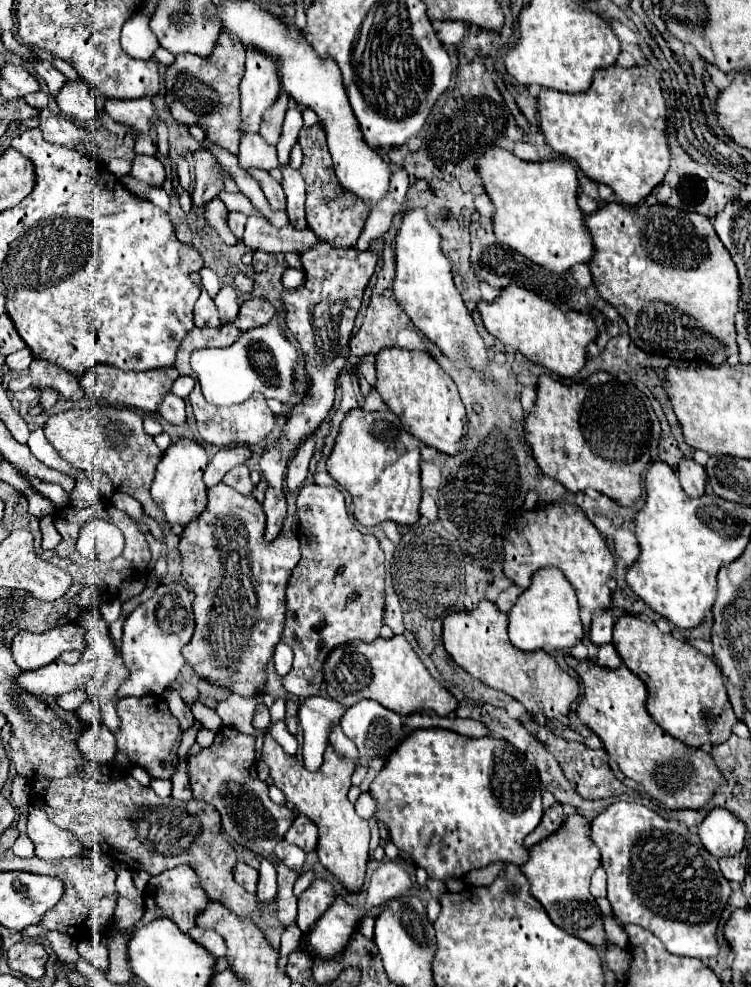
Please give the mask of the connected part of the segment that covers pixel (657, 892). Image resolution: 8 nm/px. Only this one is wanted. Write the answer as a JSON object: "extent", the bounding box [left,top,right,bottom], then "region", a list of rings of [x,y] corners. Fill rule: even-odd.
{"extent":[592,800,732,962],"region":[[[620,800],[592,820],[592,840],[600,848],[602,866],[610,882],[608,900],[612,904],[614,918],[622,926],[638,924],[648,928],[656,938],[662,940],[668,952],[678,956],[700,958],[704,962],[718,956],[720,946],[716,940],[716,928],[732,888],[720,874],[716,858],[702,846],[696,834],[690,834],[686,824],[680,824],[678,820],[666,820],[644,804]]]}

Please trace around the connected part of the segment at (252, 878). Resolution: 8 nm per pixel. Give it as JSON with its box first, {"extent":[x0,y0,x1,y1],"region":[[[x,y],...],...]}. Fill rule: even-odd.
{"extent":[234,862,258,892],"region":[[[238,862],[236,868],[234,868],[234,880],[246,888],[248,892],[254,892],[256,890],[256,880],[258,880],[258,870],[248,866],[248,864],[242,864]]]}

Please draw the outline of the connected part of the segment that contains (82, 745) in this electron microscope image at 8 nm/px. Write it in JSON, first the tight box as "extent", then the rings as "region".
{"extent":[78,726,116,764],"region":[[[98,726],[80,736],[78,748],[80,748],[82,756],[88,758],[90,762],[106,764],[106,762],[114,760],[116,740],[114,740],[114,734],[106,726]]]}

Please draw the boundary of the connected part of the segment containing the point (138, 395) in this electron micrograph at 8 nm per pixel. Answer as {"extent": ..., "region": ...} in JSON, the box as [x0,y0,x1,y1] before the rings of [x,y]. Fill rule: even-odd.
{"extent":[80,364,180,414],"region":[[[100,364],[84,374],[84,378],[80,380],[80,386],[86,392],[86,396],[94,402],[104,400],[106,404],[124,404],[124,406],[134,406],[138,410],[144,410],[148,414],[156,414],[160,402],[164,400],[164,394],[170,392],[172,382],[178,376],[180,374],[176,372],[174,366],[146,370],[146,372],[124,372],[124,370],[116,370],[116,366]]]}

